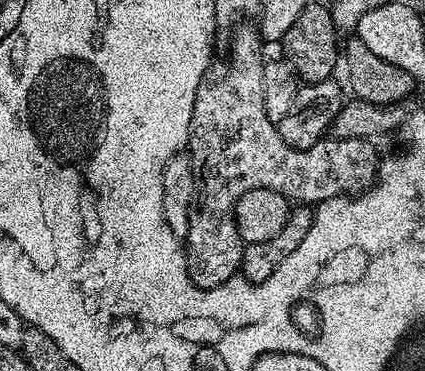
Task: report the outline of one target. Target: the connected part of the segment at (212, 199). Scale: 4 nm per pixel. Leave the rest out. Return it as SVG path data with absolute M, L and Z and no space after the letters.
M240 25L230 32L231 52L227 55L227 63L216 62L207 68L193 101L186 150L191 157L191 179L195 188L191 191L185 240L185 275L201 289L213 289L232 279L240 270L245 244L235 224L235 206L249 189L273 189L290 197L296 204L318 205L326 199L354 197L366 191L379 174L381 155L375 152L376 144L369 139L324 137L304 151L285 145L277 124L269 121L269 113L265 113L265 54L262 51L265 40L258 28L247 26Z

